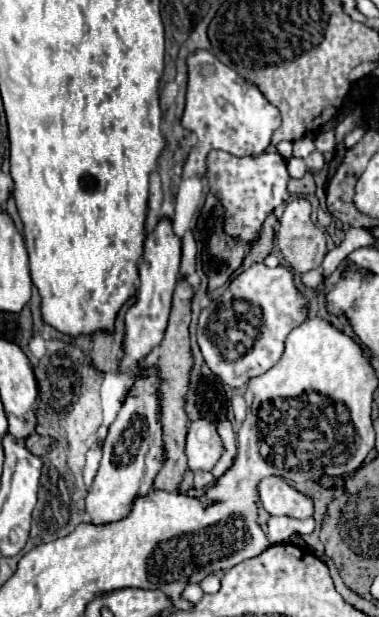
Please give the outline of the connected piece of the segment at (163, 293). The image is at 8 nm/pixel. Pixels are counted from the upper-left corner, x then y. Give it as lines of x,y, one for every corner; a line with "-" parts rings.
160,218
156,228
150,234
146,234
144,256
140,266
138,298
134,306
126,312
126,350
124,350
120,370
130,370
132,366
136,366
164,338
174,284
180,276
180,252
182,252
182,240
176,236
172,228
172,220

